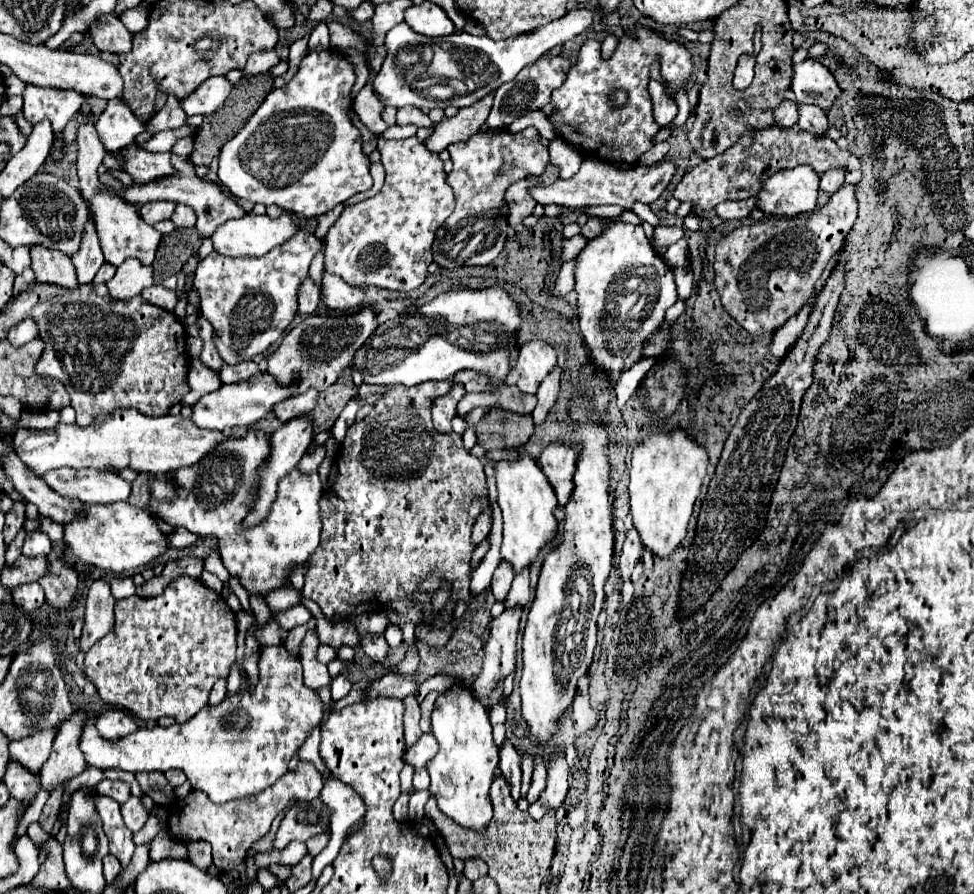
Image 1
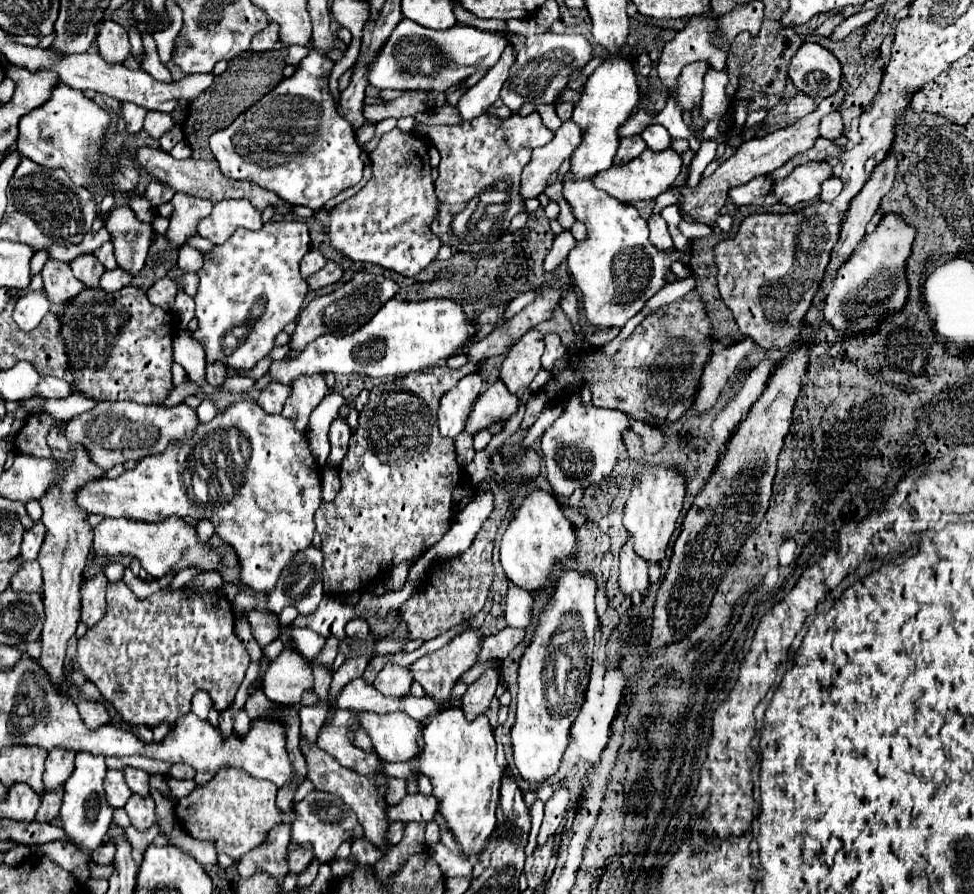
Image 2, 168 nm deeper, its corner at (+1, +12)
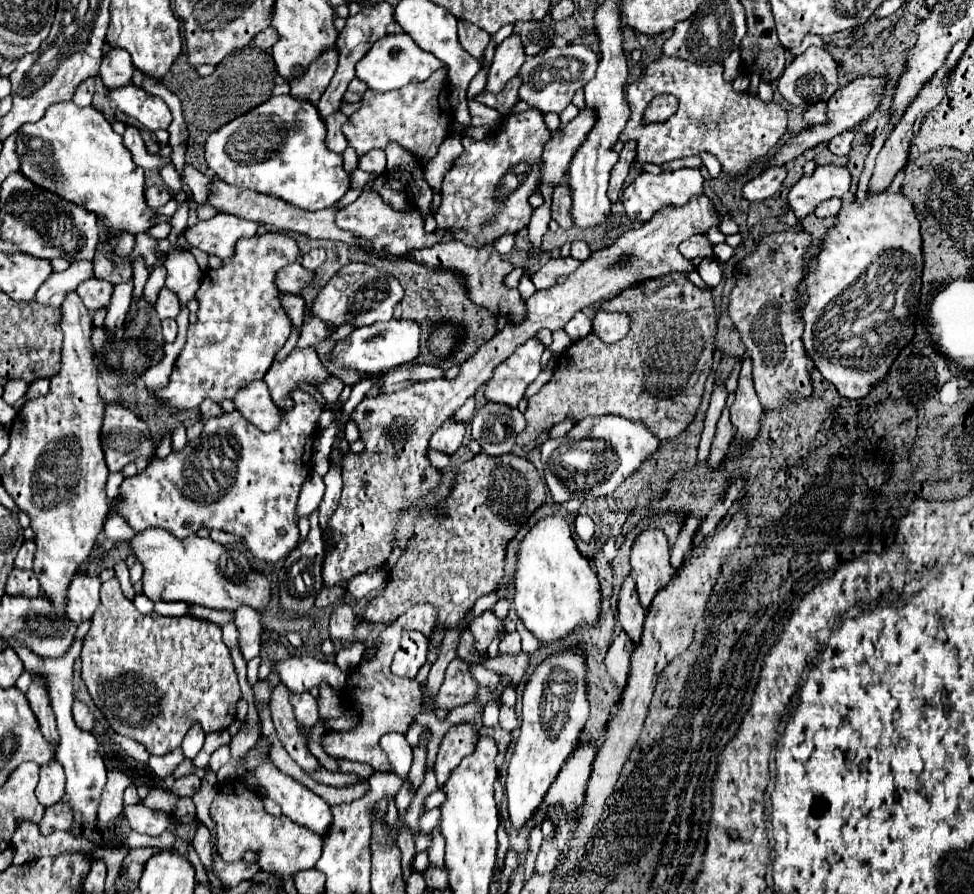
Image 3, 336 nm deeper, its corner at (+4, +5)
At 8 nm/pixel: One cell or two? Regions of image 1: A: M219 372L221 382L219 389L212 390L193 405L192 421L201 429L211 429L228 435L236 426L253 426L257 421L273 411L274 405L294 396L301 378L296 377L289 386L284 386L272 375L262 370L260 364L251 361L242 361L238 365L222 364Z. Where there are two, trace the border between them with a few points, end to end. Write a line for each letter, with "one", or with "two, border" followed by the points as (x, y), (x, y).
A: two, border (262, 371), (255, 373), (246, 380), (222, 384)

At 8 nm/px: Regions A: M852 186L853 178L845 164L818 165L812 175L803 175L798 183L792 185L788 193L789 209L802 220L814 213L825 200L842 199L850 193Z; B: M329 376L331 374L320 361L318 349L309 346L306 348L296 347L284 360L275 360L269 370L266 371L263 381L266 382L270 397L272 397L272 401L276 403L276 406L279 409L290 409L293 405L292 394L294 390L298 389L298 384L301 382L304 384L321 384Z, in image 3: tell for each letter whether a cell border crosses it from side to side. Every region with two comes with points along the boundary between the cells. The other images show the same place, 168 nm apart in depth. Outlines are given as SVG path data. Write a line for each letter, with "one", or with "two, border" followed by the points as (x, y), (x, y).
A: one
B: one

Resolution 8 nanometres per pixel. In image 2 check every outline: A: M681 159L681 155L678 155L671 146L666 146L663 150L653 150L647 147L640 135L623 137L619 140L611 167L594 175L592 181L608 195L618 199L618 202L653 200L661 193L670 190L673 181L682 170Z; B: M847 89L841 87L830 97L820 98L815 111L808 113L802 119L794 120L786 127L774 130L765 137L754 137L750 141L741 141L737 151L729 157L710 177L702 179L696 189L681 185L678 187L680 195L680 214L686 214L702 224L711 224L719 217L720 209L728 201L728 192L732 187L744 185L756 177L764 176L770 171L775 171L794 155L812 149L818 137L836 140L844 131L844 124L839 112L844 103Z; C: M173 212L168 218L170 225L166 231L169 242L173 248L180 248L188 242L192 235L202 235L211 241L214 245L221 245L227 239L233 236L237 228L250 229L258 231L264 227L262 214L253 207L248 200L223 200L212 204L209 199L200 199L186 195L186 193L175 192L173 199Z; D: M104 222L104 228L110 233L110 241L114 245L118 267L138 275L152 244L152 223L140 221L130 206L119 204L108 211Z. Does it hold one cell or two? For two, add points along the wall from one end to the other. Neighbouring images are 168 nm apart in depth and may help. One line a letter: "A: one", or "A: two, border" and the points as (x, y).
A: two, border (647, 148), (623, 164), (613, 164)
B: two, border (838, 110), (828, 112), (818, 122), (817, 132), (820, 136)
C: two, border (213, 204), (209, 213), (196, 225), (196, 233)
D: one

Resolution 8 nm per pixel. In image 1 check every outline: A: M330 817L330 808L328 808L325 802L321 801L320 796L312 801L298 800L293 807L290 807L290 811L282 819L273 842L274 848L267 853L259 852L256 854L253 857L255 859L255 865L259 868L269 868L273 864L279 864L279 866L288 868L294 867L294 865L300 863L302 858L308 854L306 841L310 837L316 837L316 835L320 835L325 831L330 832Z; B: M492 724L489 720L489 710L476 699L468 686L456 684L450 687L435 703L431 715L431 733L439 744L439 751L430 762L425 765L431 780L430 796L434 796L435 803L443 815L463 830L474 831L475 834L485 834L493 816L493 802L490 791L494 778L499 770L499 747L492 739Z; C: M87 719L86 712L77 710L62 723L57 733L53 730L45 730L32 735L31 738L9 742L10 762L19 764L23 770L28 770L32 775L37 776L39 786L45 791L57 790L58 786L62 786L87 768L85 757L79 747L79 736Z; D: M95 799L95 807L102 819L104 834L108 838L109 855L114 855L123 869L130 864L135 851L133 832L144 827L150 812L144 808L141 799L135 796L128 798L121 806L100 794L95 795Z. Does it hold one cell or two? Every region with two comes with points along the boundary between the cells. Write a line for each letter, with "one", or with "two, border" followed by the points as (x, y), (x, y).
A: two, border (305, 842), (293, 841), (283, 848), (274, 848)
B: one
C: two, border (56, 733), (52, 741), (51, 750), (41, 766), (38, 776)
D: two, border (121, 806), (122, 820), (132, 832)

